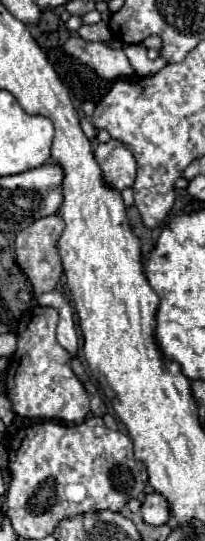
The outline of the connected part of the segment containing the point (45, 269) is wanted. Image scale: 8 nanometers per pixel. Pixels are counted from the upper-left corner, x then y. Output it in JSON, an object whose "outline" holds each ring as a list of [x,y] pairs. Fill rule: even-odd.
{"outline":[[[48,215],[16,233],[16,263],[24,269],[24,273],[32,281],[36,295],[52,291],[62,277],[62,259],[56,247],[62,231],[64,231],[64,219],[60,215]]]}

